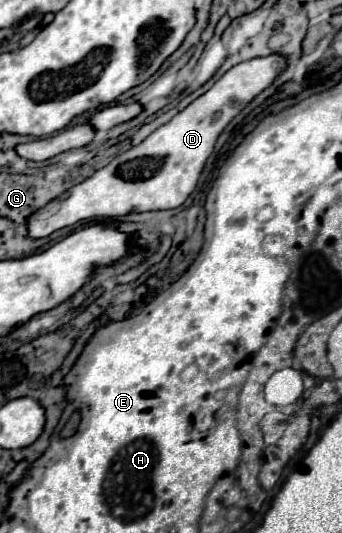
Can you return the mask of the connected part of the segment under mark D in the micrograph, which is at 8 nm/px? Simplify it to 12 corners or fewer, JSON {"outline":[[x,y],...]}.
{"outline":[[231,67],[207,93],[29,219],[175,209],[217,137],[287,67]]}

